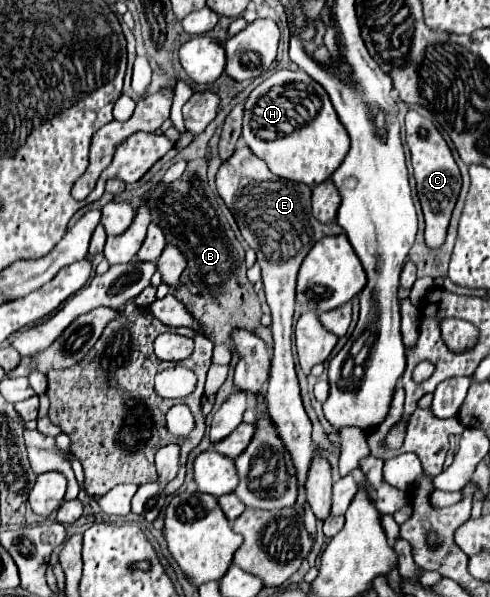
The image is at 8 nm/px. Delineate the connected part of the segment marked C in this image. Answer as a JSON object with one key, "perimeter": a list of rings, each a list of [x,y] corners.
{"perimeter":[[[409,111],[405,117],[405,137],[411,149],[413,175],[417,181],[417,193],[419,193],[421,209],[425,215],[425,245],[429,249],[439,249],[445,243],[449,219],[461,191],[461,173],[447,141],[429,119],[421,117],[415,111]]]}

